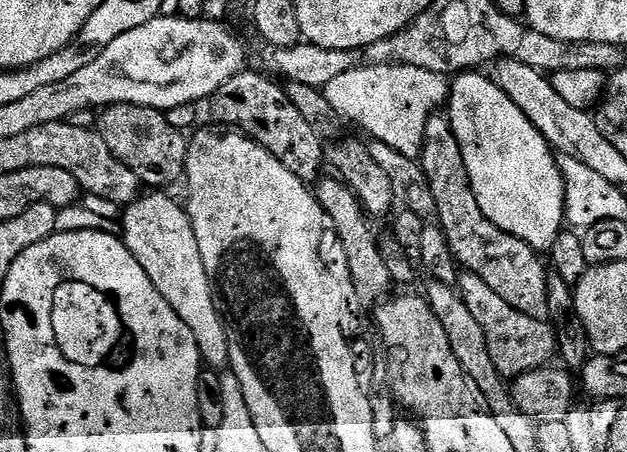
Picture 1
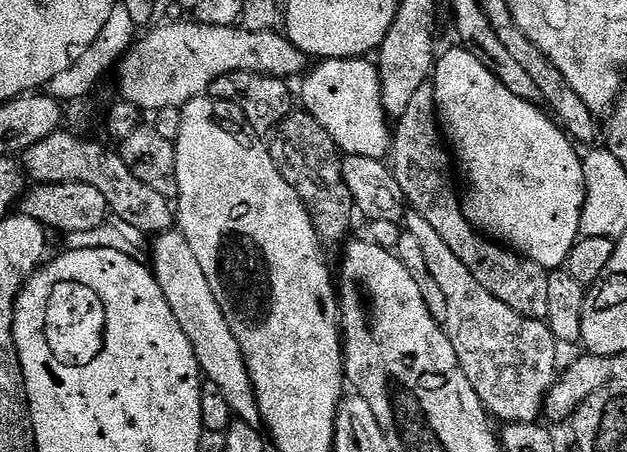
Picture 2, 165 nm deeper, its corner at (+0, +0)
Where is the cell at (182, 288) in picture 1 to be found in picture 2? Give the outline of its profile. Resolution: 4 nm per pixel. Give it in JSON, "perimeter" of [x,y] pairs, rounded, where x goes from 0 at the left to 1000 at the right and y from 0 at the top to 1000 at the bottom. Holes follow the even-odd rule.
{"perimeter":[[[285,509],[254,515],[247,531],[242,558],[239,549],[242,608],[252,633],[258,633],[258,650],[265,650],[265,668],[271,668],[278,704],[284,704],[284,721],[297,730],[297,748],[303,748],[303,765],[309,765],[321,825],[330,841],[341,845],[348,863],[354,863],[378,931],[413,940],[415,900],[399,845],[396,812],[380,765],[380,748],[373,748],[373,730],[367,730],[367,712],[360,712],[354,677],[348,677],[348,659],[341,659],[341,642],[335,642],[335,624],[329,624],[329,604],[322,600],[309,553],[303,553],[303,535],[297,535]]]}

